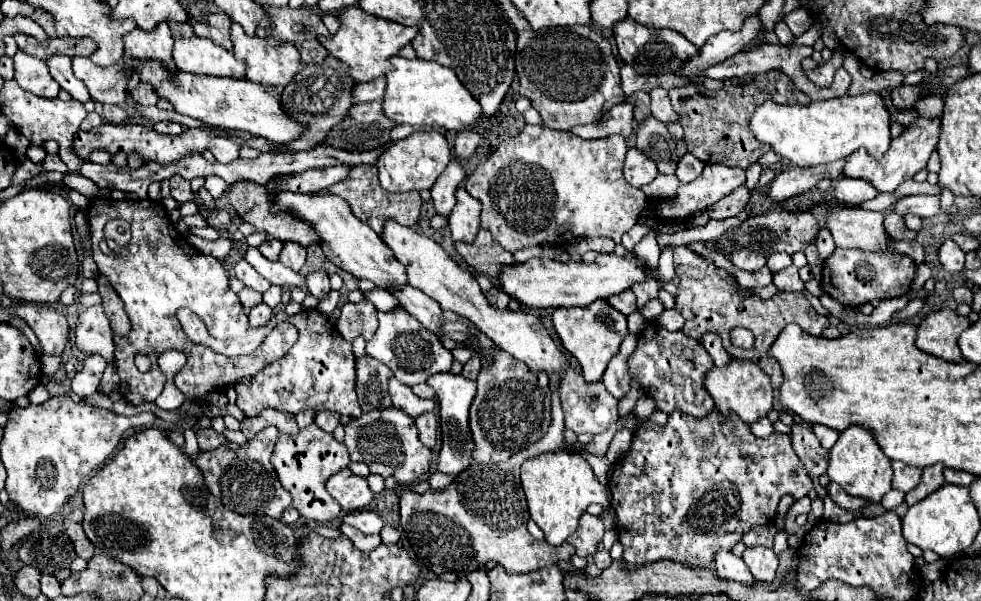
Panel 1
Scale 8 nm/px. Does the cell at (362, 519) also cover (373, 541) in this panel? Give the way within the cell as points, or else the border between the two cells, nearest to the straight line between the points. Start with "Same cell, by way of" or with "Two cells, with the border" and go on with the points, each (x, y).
Two cells, with the border (344, 523), (349, 524), (354, 528), (357, 528), (358, 530), (360, 530), (360, 532), (363, 532), (364, 534), (380, 535)

